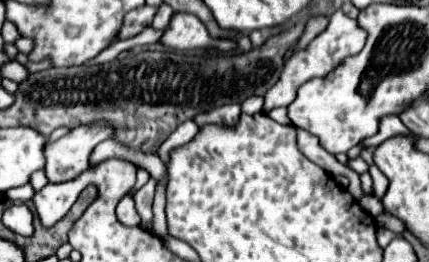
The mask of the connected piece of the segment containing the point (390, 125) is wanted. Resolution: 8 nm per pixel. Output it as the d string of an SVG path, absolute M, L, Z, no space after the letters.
M387 115L384 116L379 124L379 129L375 136L369 136L361 142L363 148L369 148L369 146L379 146L381 142L385 142L387 138L391 136L397 136L397 134L411 134L405 125L402 123L398 115Z

